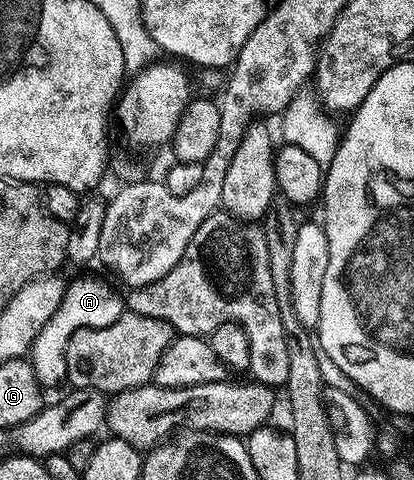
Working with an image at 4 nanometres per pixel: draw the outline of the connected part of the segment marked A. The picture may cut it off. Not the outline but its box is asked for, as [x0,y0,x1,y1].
[30,276,126,388]

